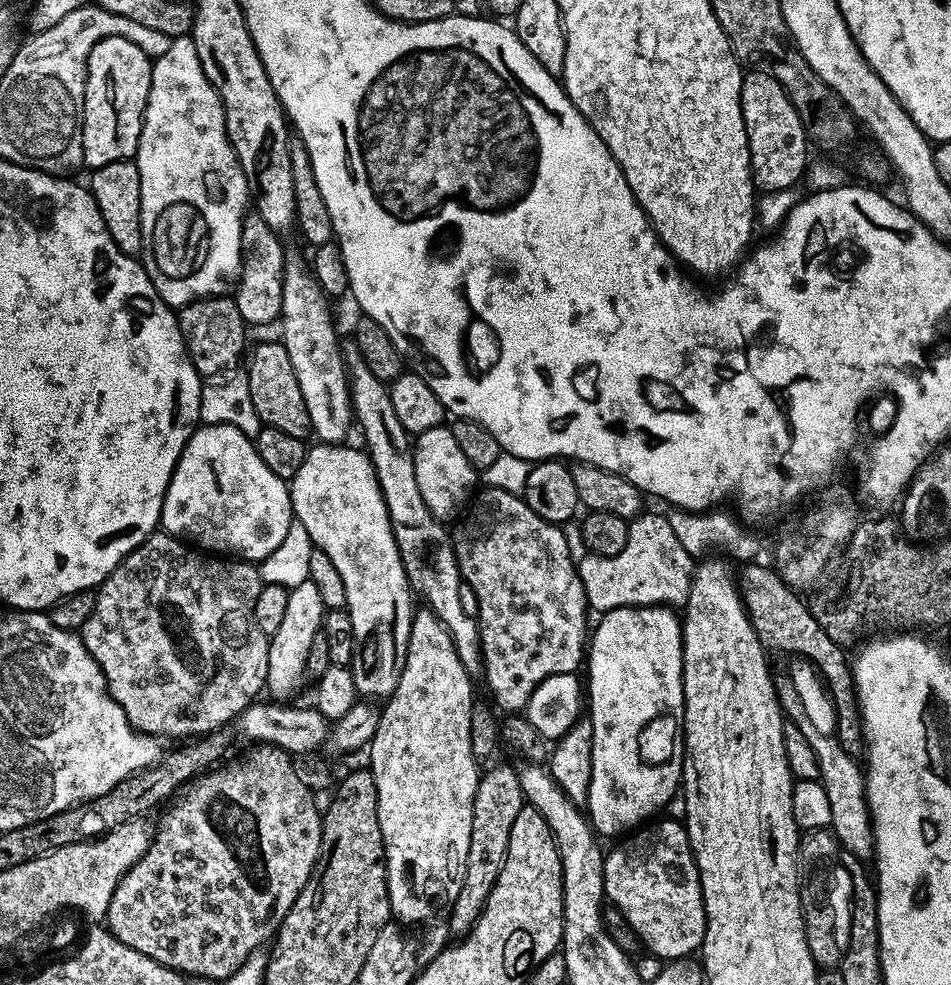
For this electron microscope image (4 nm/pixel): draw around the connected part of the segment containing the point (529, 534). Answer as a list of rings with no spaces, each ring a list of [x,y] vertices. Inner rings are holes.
[[[491,486],[483,489],[485,492],[477,491],[474,499],[471,501],[470,507],[463,513],[460,525],[455,529],[451,529],[450,535],[452,545],[454,546],[454,554],[456,555],[456,565],[460,571],[460,579],[465,585],[472,587],[472,592],[476,595],[476,608],[478,613],[478,623],[480,625],[480,658],[482,661],[482,680],[488,683],[488,692],[492,695],[491,703],[495,705],[501,713],[504,714],[520,714],[525,711],[530,702],[530,696],[534,694],[534,690],[546,678],[550,678],[554,674],[566,674],[567,672],[575,673],[576,667],[581,667],[582,661],[586,656],[586,641],[590,636],[590,620],[588,624],[588,616],[590,617],[590,609],[588,599],[584,593],[584,587],[580,581],[580,570],[577,561],[573,560],[568,543],[564,537],[564,528],[546,522],[540,516],[534,514],[530,510],[530,506],[524,500],[523,495],[515,492],[507,492],[501,488],[493,488]]]

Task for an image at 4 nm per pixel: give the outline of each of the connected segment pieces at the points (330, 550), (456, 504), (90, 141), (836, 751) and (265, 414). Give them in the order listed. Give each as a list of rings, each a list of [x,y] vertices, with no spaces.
[[[204,424],[197,427],[186,442],[172,472],[162,502],[159,527],[168,535],[183,538],[201,549],[249,562],[261,562],[280,546],[295,516],[306,528],[313,545],[321,548],[330,557],[330,562],[334,562],[338,574],[342,574],[342,586],[346,586],[346,611],[354,634],[354,654],[350,667],[357,693],[364,698],[387,698],[398,686],[398,678],[406,662],[414,615],[414,593],[408,587],[406,570],[394,542],[386,502],[382,498],[376,471],[367,451],[359,447],[347,448],[349,445],[344,442],[316,442],[313,445],[308,448],[298,474],[290,482],[291,502],[287,481],[278,478],[258,457],[251,437],[229,424]]]
[[[445,425],[419,433],[415,437],[414,448],[415,478],[418,481],[418,490],[421,491],[422,500],[427,510],[438,520],[448,522],[448,519],[456,514],[458,516],[473,497],[478,473],[463,457],[451,429]]]
[[[103,36],[94,50],[90,50],[88,77],[84,83],[84,118],[80,126],[84,164],[89,169],[135,157],[152,85],[153,63],[153,57],[121,36]]]
[[[777,673],[773,677],[772,685],[775,686],[775,694],[779,700],[780,709],[787,721],[796,725],[801,731],[806,742],[809,742],[811,750],[814,751],[816,761],[819,762],[819,780],[826,791],[826,798],[829,799],[831,831],[834,832],[845,851],[854,854],[863,861],[871,859],[875,851],[875,844],[873,842],[871,812],[868,808],[868,800],[865,798],[863,769],[845,751],[835,735],[823,734],[811,723],[788,673]]]
[[[268,340],[265,344],[258,345],[253,352],[251,349],[247,353],[246,386],[250,390],[250,402],[254,402],[254,410],[258,414],[261,425],[274,430],[283,430],[285,434],[307,441],[313,435],[312,423],[310,414],[306,410],[306,401],[302,399],[302,390],[298,386],[296,371],[294,366],[290,366],[290,354],[286,354],[283,343],[273,340]]]

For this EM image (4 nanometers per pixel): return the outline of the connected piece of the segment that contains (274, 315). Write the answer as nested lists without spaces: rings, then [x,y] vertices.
[[[255,210],[249,211],[242,222],[242,246],[240,247],[240,275],[234,285],[234,299],[238,306],[238,314],[242,314],[245,325],[272,324],[280,318],[282,310],[282,282],[284,281],[284,262],[286,253],[280,245],[281,237]]]

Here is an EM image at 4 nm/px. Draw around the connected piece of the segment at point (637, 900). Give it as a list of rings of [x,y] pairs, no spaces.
[[[679,819],[659,820],[633,831],[627,838],[619,841],[621,844],[613,852],[609,851],[605,855],[604,891],[611,907],[617,908],[626,922],[630,922],[641,945],[651,955],[667,962],[691,957],[694,953],[692,951],[695,948],[697,951],[703,945],[704,931],[709,925],[704,917],[704,895],[700,889],[696,860],[692,856],[692,845],[688,843],[687,827]]]

